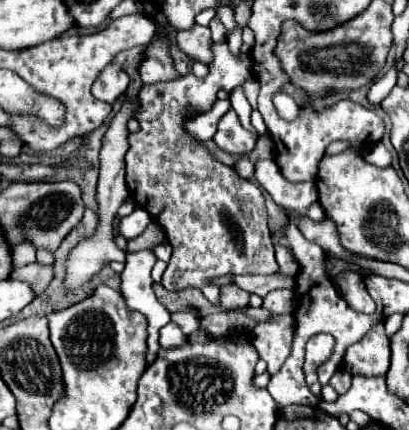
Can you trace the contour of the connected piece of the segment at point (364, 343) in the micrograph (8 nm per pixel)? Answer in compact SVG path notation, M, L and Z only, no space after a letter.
M376 323L358 343L350 345L344 355L344 365L352 375L386 375L390 367L390 339L384 333L384 323Z

